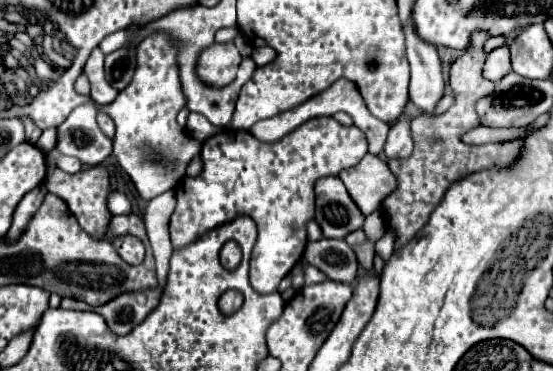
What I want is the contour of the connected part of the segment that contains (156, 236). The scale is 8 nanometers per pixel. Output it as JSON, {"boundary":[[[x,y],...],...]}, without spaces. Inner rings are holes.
{"boundary":[[[163,193],[155,201],[149,201],[145,209],[145,227],[153,255],[155,255],[155,265],[157,265],[157,279],[159,287],[165,287],[167,281],[167,271],[169,271],[169,257],[173,247],[169,241],[169,219],[175,207],[175,193]]]}

